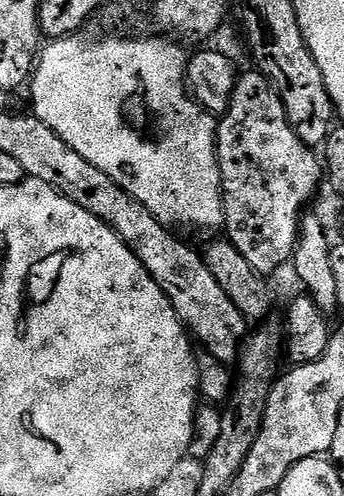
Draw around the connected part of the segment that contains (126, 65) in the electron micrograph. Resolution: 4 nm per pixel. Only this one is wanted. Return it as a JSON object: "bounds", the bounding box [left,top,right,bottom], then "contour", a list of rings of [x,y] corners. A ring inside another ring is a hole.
{"bounds":[30,35,224,229],"contour":[[[124,35],[128,37],[108,37],[105,41],[79,41],[79,36],[61,37],[52,39],[43,46],[42,56],[30,78],[30,89],[32,93],[31,112],[46,127],[50,127],[74,151],[82,155],[94,167],[106,171],[114,183],[118,183],[138,203],[145,205],[165,227],[177,227],[176,225],[193,225],[196,229],[212,229],[224,224],[224,192],[220,186],[220,168],[216,162],[216,126],[217,122],[193,98],[190,96],[189,86],[186,84],[189,54],[184,54],[183,44],[172,39],[165,39],[160,35]]]}

